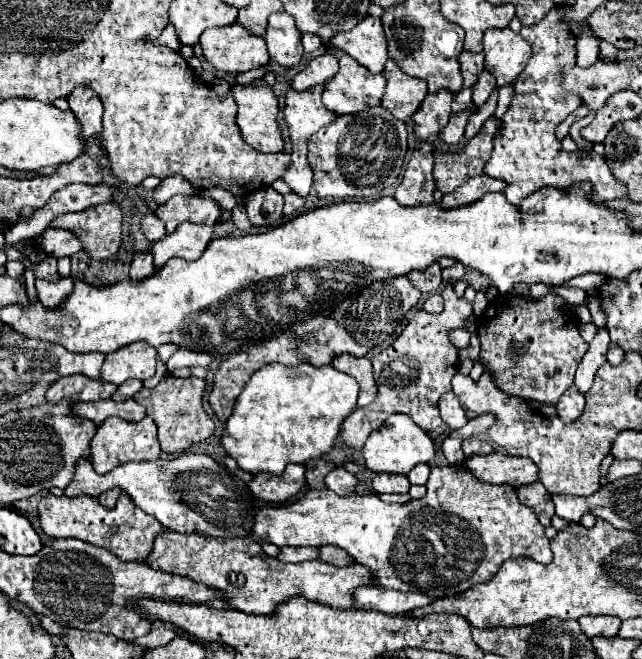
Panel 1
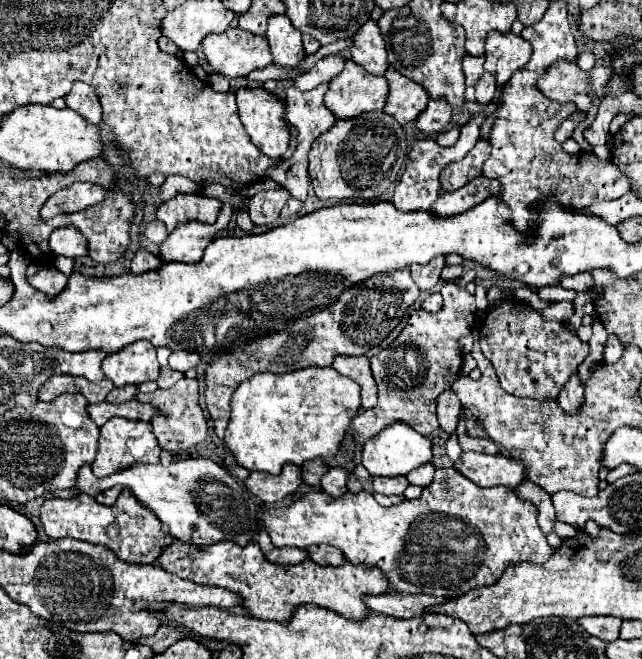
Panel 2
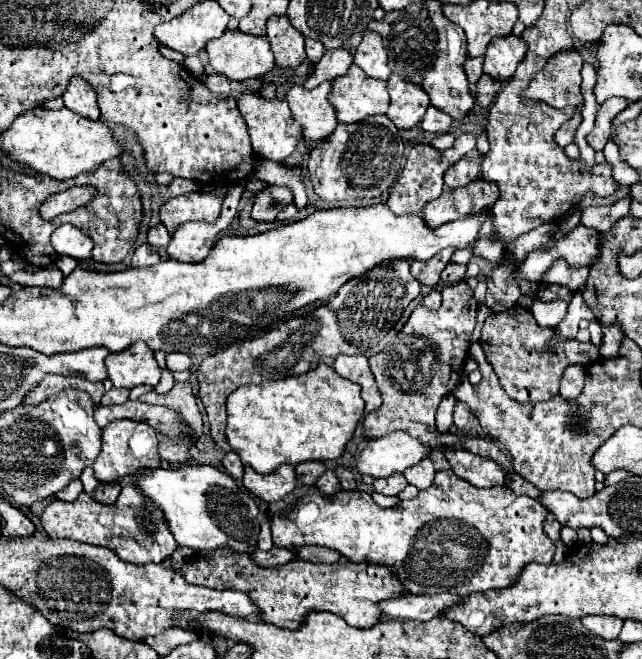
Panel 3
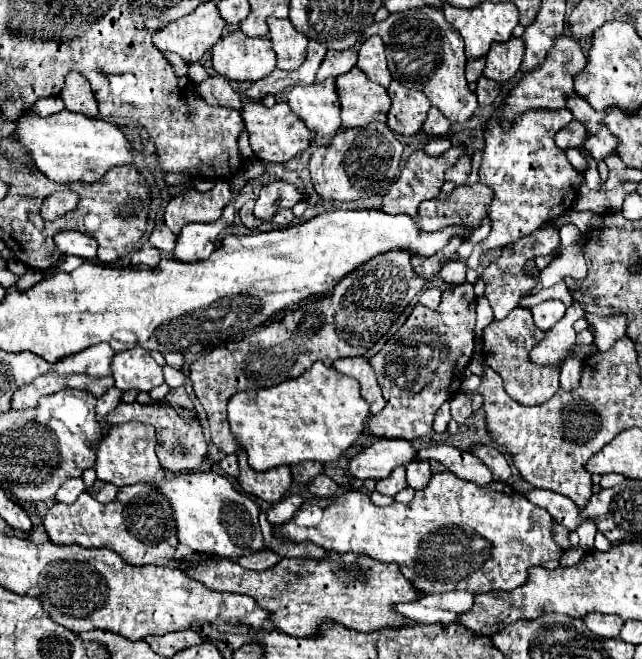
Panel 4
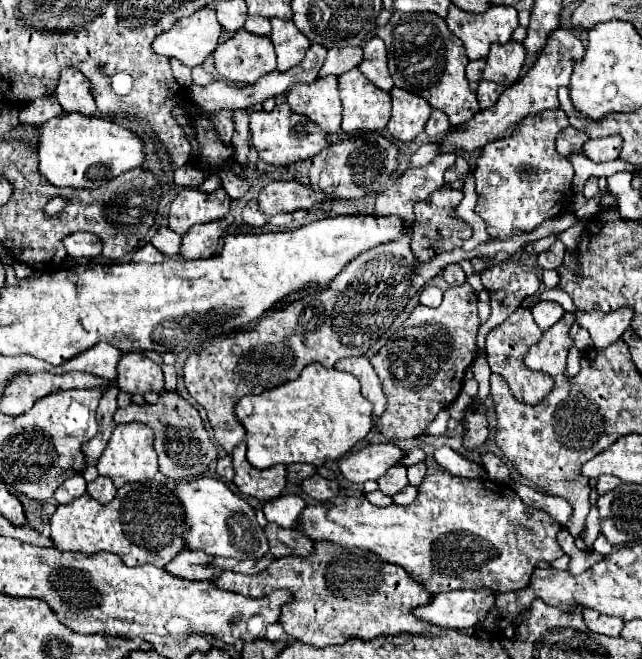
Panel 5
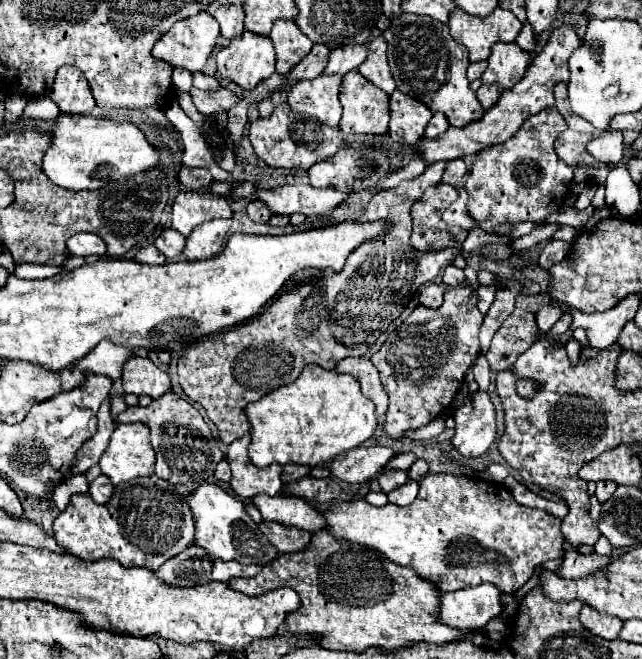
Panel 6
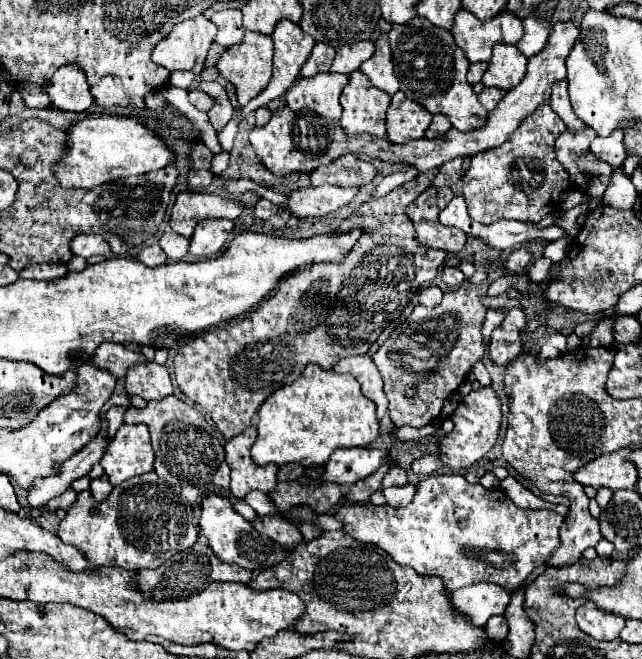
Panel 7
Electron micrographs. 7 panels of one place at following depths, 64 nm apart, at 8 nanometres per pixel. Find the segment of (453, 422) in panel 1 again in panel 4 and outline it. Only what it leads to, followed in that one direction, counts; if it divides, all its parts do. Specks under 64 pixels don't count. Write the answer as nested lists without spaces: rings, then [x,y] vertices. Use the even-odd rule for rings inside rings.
[[[444,402],[444,404],[438,408],[438,412],[436,412],[436,418],[434,418],[434,430],[436,430],[436,432],[446,432],[450,420],[452,420],[452,416],[450,416],[450,404]]]

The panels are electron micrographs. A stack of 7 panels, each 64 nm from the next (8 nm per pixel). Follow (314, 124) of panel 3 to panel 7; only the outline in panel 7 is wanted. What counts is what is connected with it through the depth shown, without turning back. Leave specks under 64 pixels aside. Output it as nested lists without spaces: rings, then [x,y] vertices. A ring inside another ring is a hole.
[[[316,74],[312,78],[298,78],[286,92],[286,102],[292,110],[312,110],[328,120],[340,120],[342,106],[338,102],[348,76]]]

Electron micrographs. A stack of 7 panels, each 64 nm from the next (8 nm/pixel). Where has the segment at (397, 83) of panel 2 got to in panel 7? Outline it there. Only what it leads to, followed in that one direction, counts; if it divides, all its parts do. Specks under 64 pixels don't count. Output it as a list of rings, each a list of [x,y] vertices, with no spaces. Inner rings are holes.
[[[396,92],[386,112],[388,140],[394,144],[406,144],[408,140],[418,140],[424,136],[430,120],[432,114],[426,108],[406,98],[402,92]]]

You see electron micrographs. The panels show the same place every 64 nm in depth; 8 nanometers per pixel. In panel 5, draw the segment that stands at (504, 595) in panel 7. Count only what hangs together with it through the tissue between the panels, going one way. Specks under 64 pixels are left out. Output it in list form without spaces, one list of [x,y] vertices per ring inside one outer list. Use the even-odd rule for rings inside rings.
[[[452,590],[448,594],[434,594],[428,604],[412,608],[412,614],[426,622],[442,628],[470,628],[484,620],[494,592],[472,592]]]

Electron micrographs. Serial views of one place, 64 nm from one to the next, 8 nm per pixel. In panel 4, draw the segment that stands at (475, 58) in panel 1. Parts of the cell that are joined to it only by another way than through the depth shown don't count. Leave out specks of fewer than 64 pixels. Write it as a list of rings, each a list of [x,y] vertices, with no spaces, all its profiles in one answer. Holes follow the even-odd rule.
[[[476,58],[476,60],[468,60],[466,64],[466,80],[468,82],[476,82],[482,76],[482,68],[484,68],[484,58]]]

